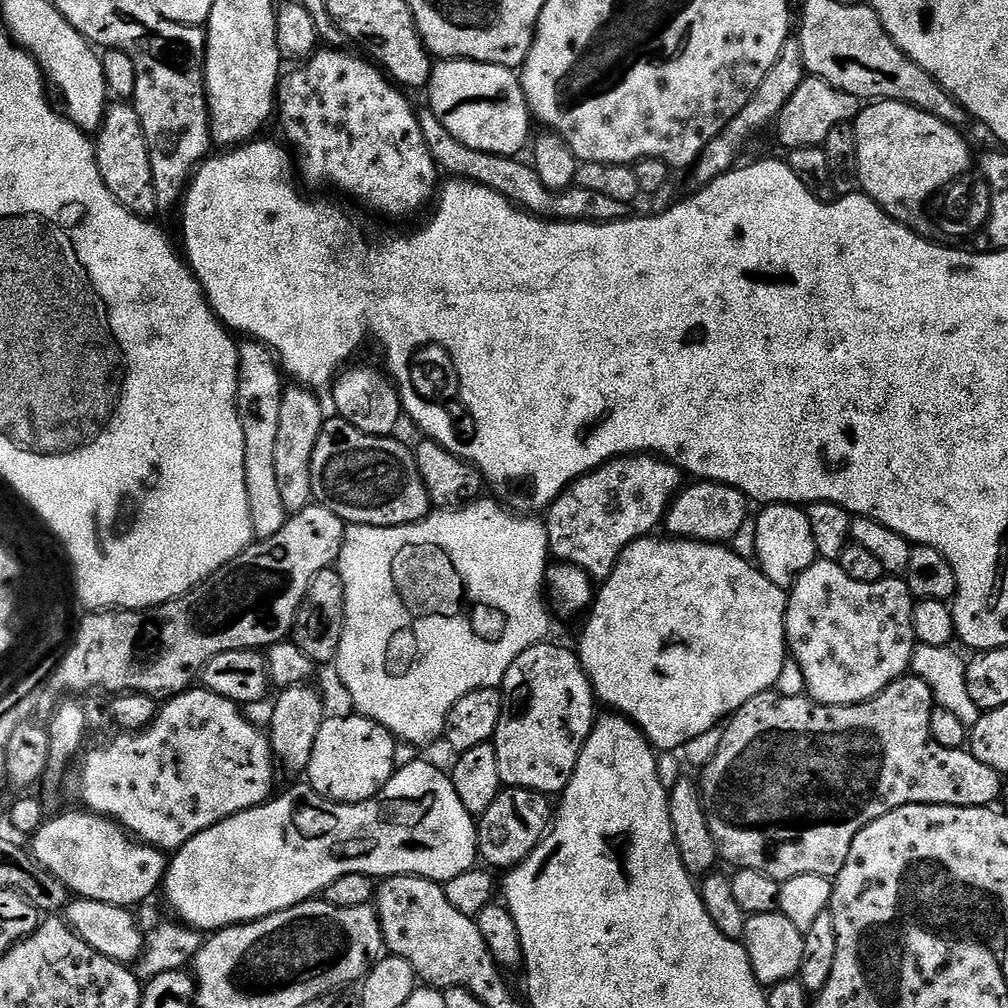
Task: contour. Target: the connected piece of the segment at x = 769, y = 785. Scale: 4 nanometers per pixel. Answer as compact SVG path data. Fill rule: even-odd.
M905 674L899 680L895 680L882 694L878 694L873 700L867 700L861 704L847 704L846 706L828 706L817 704L807 695L798 697L784 697L777 690L769 690L750 698L746 706L742 706L727 721L724 728L722 746L718 754L702 770L704 777L699 777L700 794L704 798L704 813L710 826L710 834L716 843L716 849L720 852L720 860L723 863L732 864L733 869L749 868L758 870L770 878L781 882L801 876L802 874L818 874L835 878L840 873L842 866L846 866L846 854L850 854L850 846L854 838L870 822L890 814L890 810L898 810L907 804L945 804L955 808L986 808L995 805L995 800L1000 796L1001 773L995 772L990 766L978 762L978 758L972 756L971 751L959 748L958 750L946 750L934 742L930 734L930 714L934 707L932 691L922 678L911 674Z

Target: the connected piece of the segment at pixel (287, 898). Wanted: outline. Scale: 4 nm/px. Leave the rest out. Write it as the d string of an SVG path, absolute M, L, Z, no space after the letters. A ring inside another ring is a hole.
M412 760L408 765L397 767L396 771L392 773L392 777L390 778L390 782L386 782L386 786L383 790L380 791L377 796L374 798L370 798L366 802L362 802L361 804L337 804L334 800L327 800L324 796L319 796L315 790L307 783L301 782L297 788L292 788L289 792L284 793L282 796L280 794L273 795L272 799L268 801L266 804L260 804L257 808L251 808L250 810L246 810L245 812L240 812L237 816L232 816L228 820L222 821L220 824L214 825L210 830L206 830L202 834L198 834L194 837L190 842L186 842L181 848L176 849L174 855L171 857L170 863L168 865L168 870L164 874L164 882L162 885L162 896L165 896L168 899L168 904L170 907L176 911L175 919L177 921L183 922L187 927L195 928L204 934L211 934L213 932L218 932L222 928L230 928L233 924L248 924L252 920L260 920L264 916L269 916L270 914L274 914L275 912L281 912L282 910L286 910L290 906L294 906L295 904L301 904L304 900L311 900L313 898L319 897L323 892L326 891L327 888L330 887L334 882L338 882L338 878L346 878L346 874L366 874L367 876L371 876L373 878L387 878L390 876L421 876L422 878L426 878L427 880L434 880L437 884L443 886L448 883L448 881L453 880L454 878L458 878L458 874L462 874L463 872L473 871L477 867L478 864L478 828L475 823L470 822L470 817L468 815L468 811L466 810L466 806L462 806L462 802L456 799L456 791L454 790L454 782L452 781L451 775L447 771L444 772L440 768L435 768L432 764L427 764L424 760Z

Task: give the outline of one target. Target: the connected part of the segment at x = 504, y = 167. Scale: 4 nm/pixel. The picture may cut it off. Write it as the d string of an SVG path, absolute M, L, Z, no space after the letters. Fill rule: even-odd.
M430 110L419 113L420 125L426 146L434 158L437 169L441 173L449 172L449 177L459 178L464 182L480 184L484 188L502 194L517 209L527 212L537 218L549 222L575 222L578 224L609 224L615 220L625 219L629 215L629 205L614 202L614 198L606 198L604 194L597 194L594 190L586 190L579 186L553 190L546 187L542 178L537 174L531 163L523 164L520 158L511 156L487 156L484 152L470 150L470 146L462 146L458 138L454 138L438 122L438 118Z

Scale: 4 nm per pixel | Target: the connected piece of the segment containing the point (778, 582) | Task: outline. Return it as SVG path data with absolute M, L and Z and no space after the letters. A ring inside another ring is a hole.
M769 504L759 509L756 525L755 563L774 586L788 590L796 579L815 564L818 557L814 546L814 534L810 534L810 518L803 507L794 504Z

